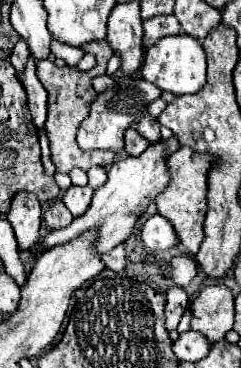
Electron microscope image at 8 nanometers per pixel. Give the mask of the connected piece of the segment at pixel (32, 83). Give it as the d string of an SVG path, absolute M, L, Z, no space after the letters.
M29 57L27 65L23 69L23 87L27 91L29 111L33 115L33 123L39 131L43 131L45 129L45 117L47 117L47 91L35 75L35 59L33 57Z

